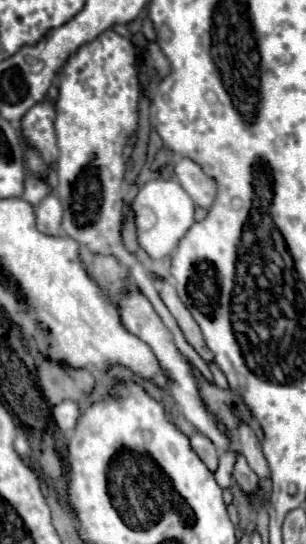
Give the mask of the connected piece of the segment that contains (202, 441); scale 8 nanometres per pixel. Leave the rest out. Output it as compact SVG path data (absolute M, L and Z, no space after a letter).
M202 433L190 435L190 443L192 443L194 451L200 455L200 459L206 463L206 467L210 471L216 471L216 467L218 467L218 453L216 453L214 443L206 435L202 435Z

